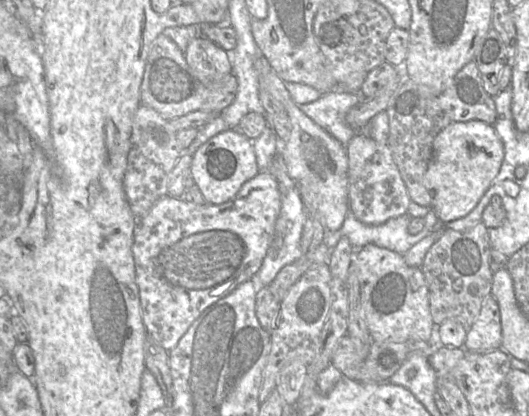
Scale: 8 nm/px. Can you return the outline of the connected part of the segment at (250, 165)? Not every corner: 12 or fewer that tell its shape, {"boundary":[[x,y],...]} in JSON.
{"boundary":[[238,129],[192,155],[208,204],[233,199],[258,173],[252,140]]}

